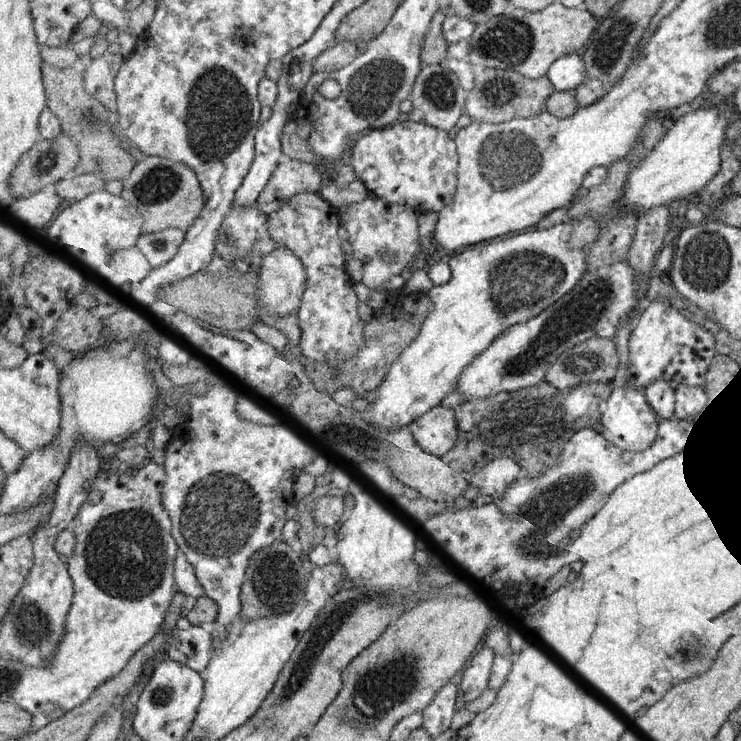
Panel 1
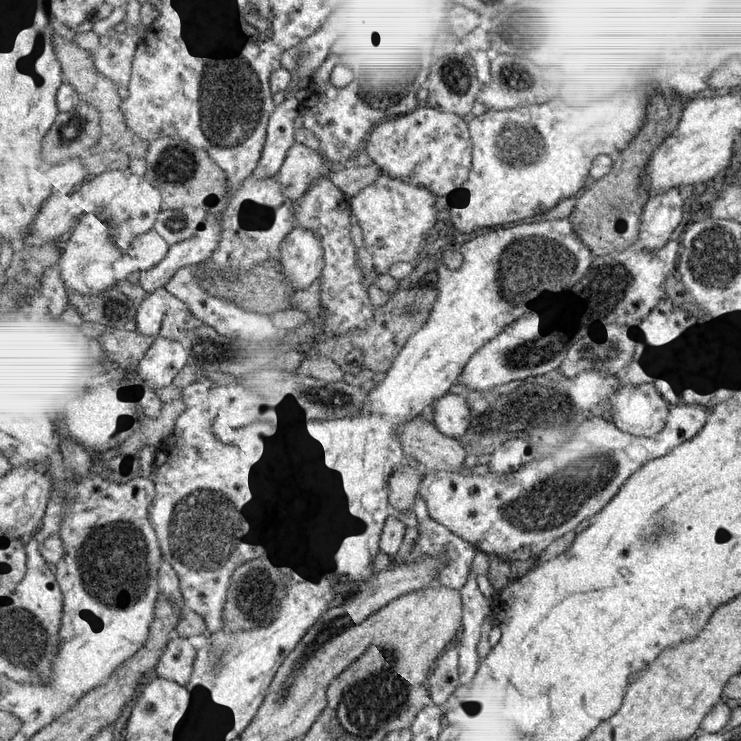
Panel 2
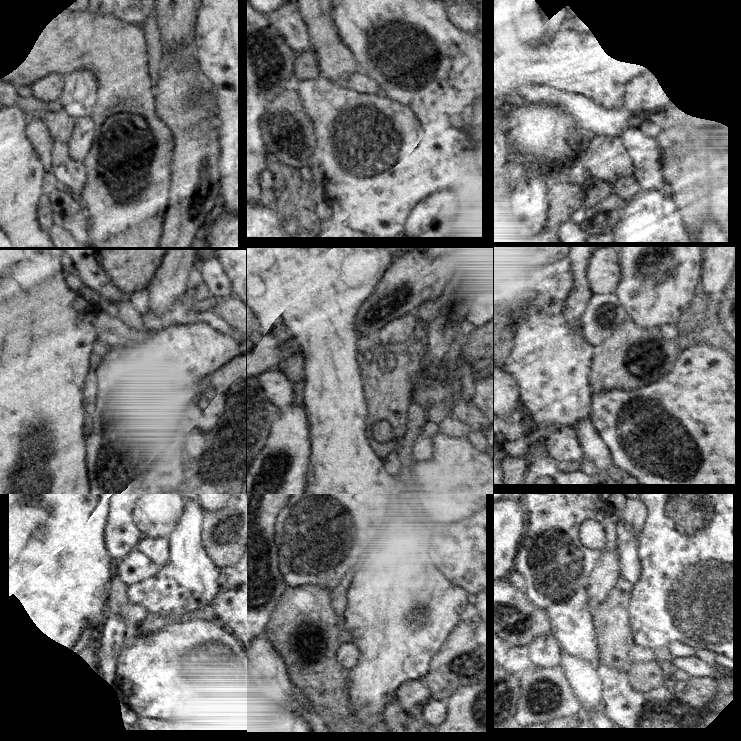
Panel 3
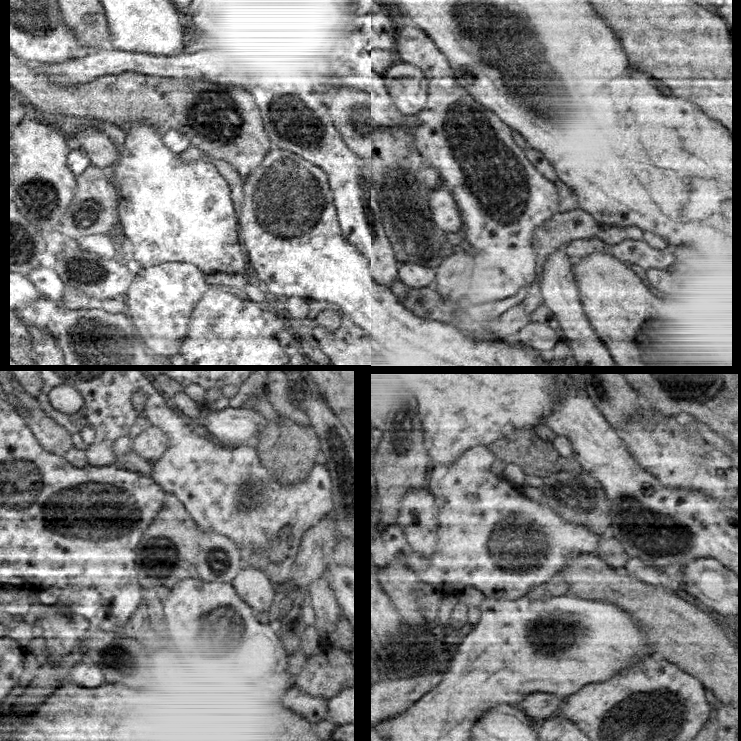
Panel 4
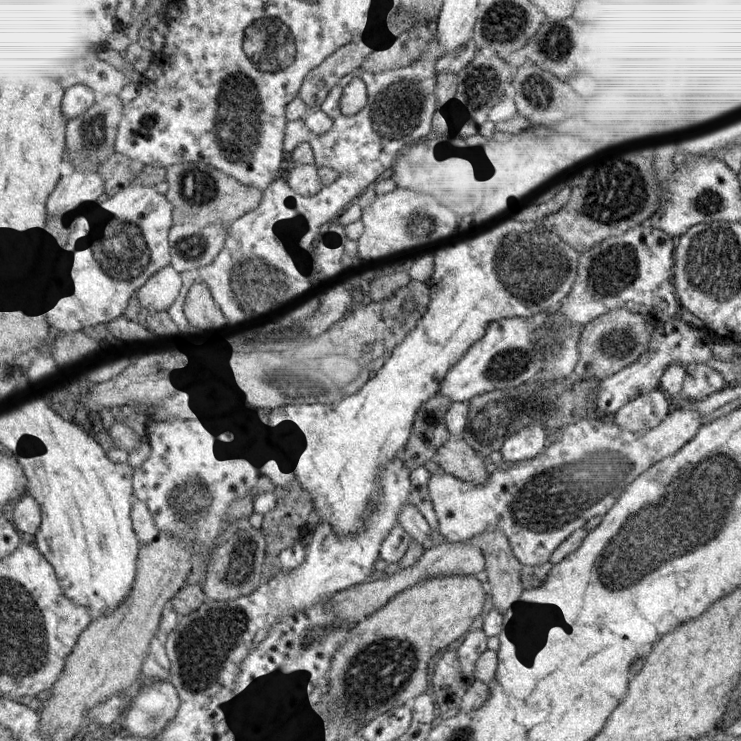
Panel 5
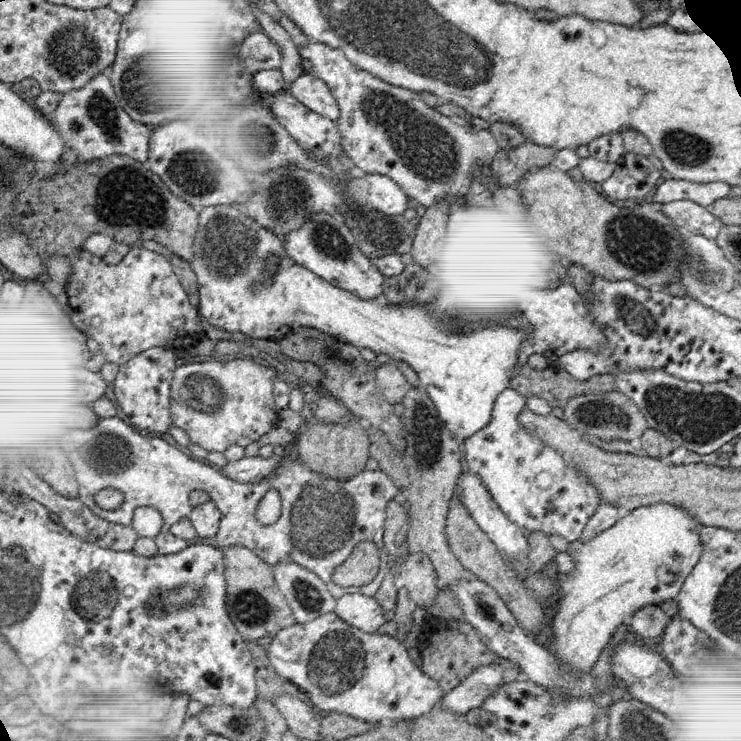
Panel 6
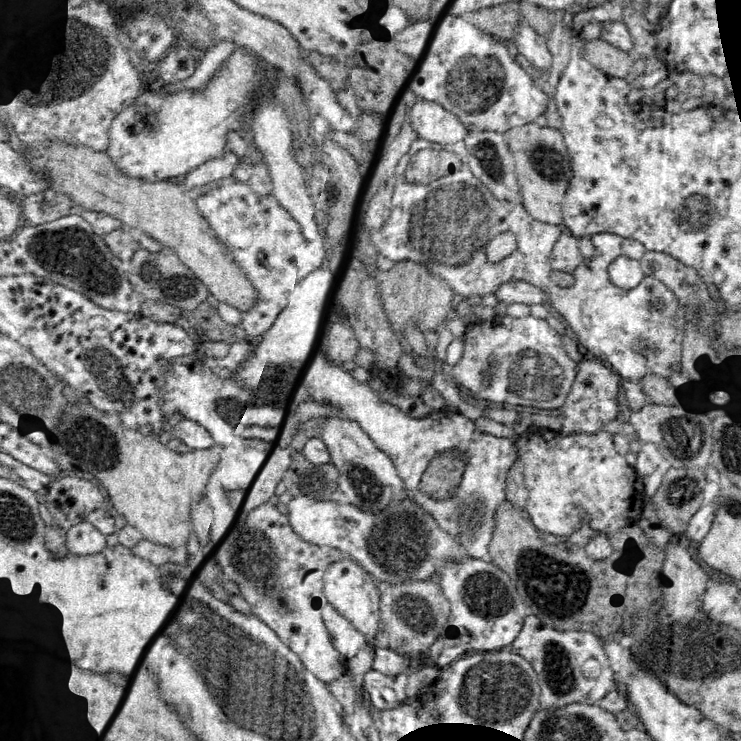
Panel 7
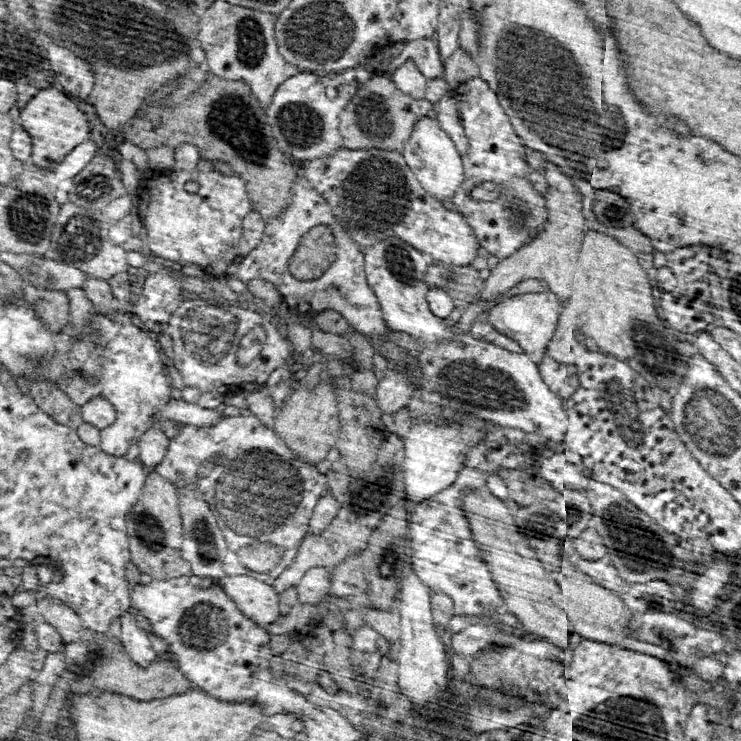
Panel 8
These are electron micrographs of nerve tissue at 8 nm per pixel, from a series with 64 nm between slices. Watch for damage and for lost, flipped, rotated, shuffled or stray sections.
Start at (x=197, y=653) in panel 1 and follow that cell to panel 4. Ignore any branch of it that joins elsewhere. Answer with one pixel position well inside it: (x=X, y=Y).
(x=670, y=574)

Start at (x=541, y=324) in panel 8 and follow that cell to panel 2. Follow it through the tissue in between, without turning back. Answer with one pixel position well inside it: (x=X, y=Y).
(x=516, y=518)

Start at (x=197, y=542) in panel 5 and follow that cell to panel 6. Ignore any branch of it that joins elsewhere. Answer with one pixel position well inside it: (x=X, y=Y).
(x=531, y=482)

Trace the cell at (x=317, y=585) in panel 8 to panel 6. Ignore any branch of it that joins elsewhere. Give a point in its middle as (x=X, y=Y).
(x=419, y=577)

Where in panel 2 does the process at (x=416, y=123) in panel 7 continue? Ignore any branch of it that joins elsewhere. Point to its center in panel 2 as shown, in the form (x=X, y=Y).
(x=149, y=251)

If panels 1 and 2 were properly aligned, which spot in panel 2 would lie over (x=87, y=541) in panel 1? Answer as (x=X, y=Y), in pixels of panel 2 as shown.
(x=77, y=549)

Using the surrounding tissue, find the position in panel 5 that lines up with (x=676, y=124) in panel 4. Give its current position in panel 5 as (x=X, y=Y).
(x=604, y=685)

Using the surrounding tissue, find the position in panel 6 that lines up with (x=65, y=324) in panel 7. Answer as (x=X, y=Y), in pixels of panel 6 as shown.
(x=685, y=347)

